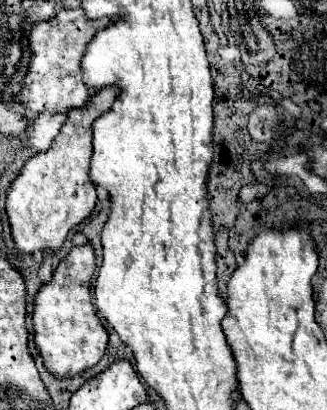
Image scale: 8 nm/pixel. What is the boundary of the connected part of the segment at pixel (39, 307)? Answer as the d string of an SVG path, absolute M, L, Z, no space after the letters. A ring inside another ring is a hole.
M90 242L84 246L76 246L58 264L56 274L52 274L50 282L42 284L34 300L34 340L44 360L44 366L58 378L82 374L86 368L100 362L106 350L108 332L96 314L96 306L92 302L90 292L94 270L94 246Z

